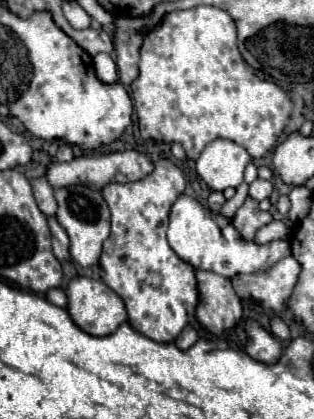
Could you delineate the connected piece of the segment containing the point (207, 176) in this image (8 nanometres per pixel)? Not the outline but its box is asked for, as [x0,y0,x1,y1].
[196,139,252,191]

